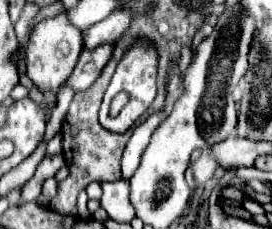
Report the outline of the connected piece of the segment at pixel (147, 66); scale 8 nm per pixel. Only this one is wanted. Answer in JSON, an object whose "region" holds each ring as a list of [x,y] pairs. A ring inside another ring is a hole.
{"region":[[[137,40],[134,41],[133,46],[125,53],[125,56],[121,59],[116,67],[116,70],[112,76],[111,82],[103,96],[102,103],[98,113],[98,120],[101,122],[101,126],[105,130],[111,130],[111,132],[125,132],[129,130],[145,112],[151,102],[155,100],[157,95],[156,86],[156,76],[157,76],[157,52],[154,49],[151,42],[147,40]],[[122,91],[129,92],[131,100],[121,112],[117,118],[109,118],[109,106],[114,96]]]}

